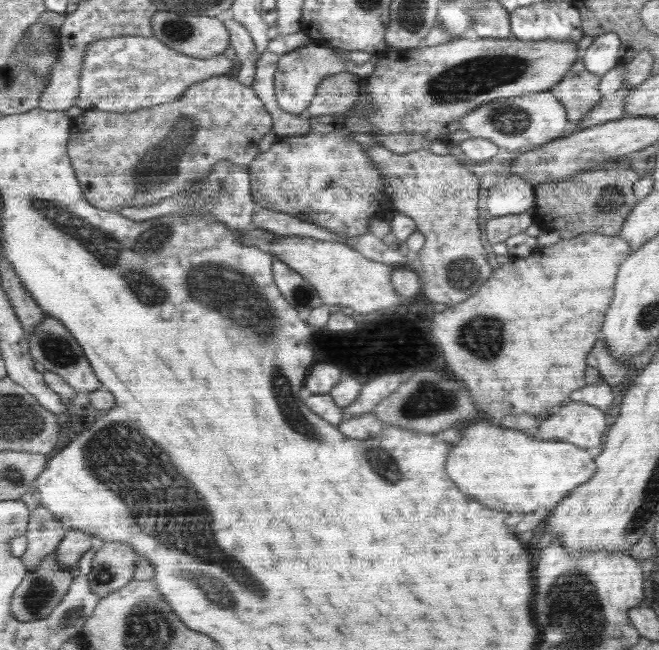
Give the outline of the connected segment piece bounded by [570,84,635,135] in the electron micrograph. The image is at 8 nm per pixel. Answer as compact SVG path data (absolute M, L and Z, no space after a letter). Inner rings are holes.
M624 84L616 92L602 96L602 100L598 101L598 105L594 105L594 109L586 113L586 117L582 117L582 121L570 131L570 135L584 130L584 128L592 128L610 121L615 121L624 115L624 97L630 93L630 89L634 89L630 84Z

